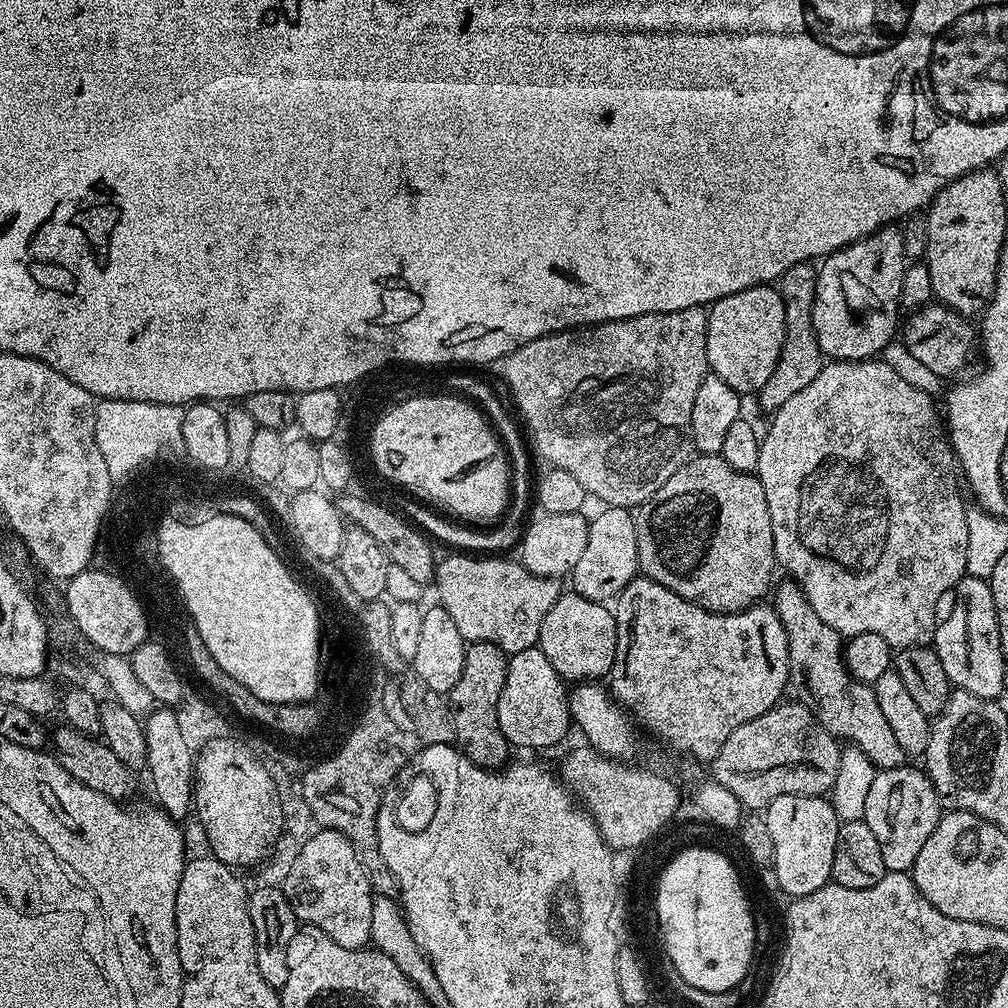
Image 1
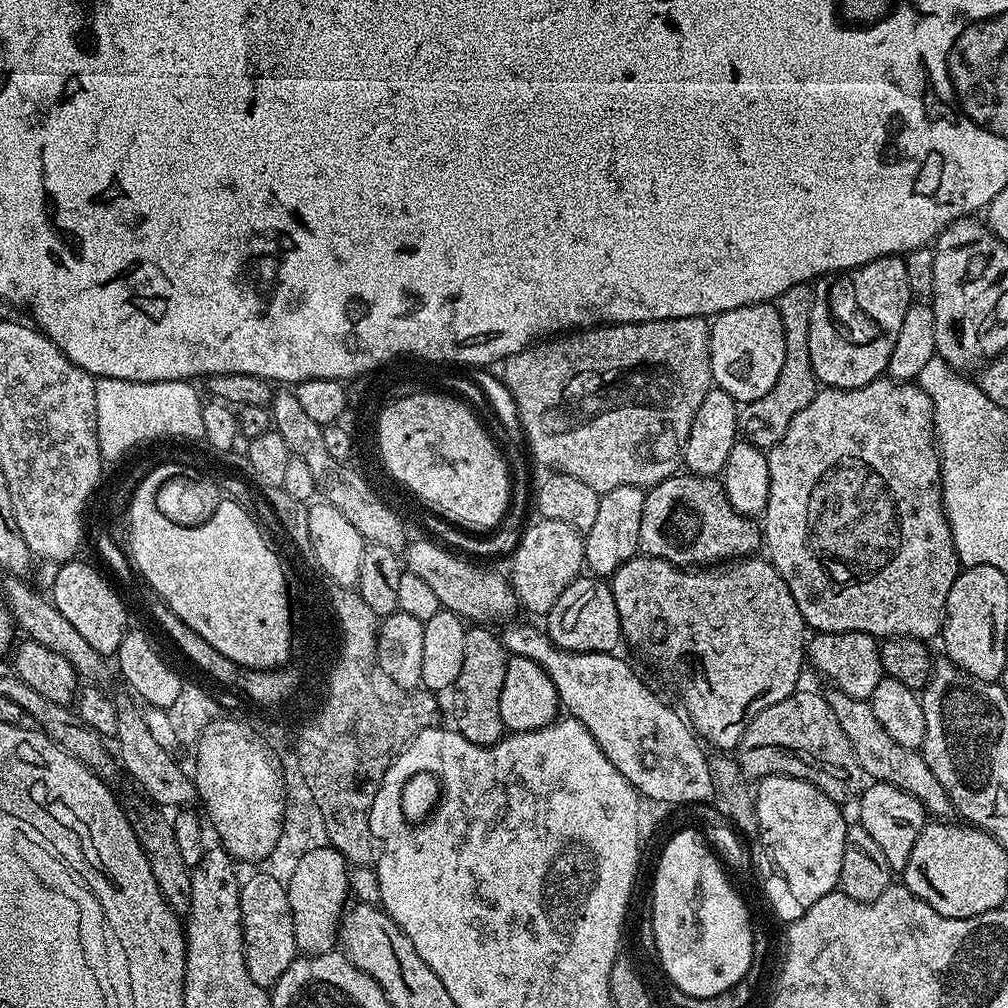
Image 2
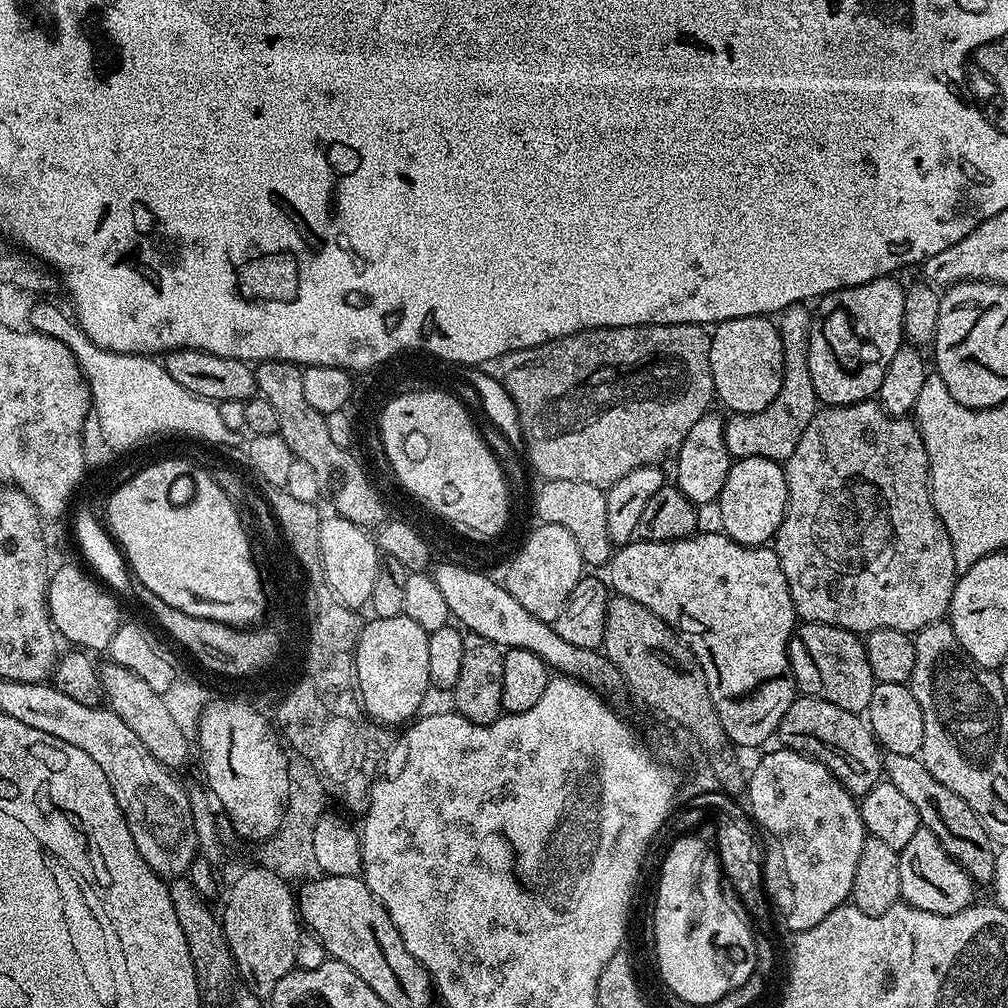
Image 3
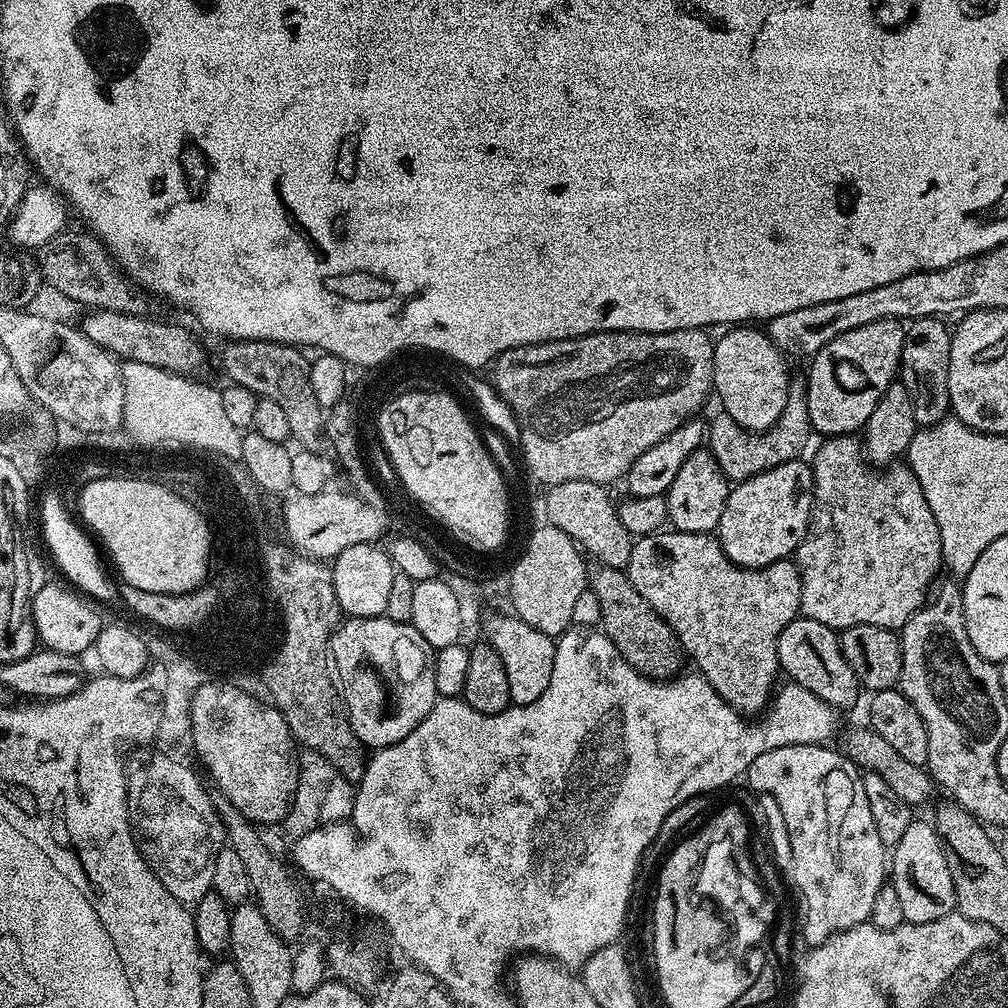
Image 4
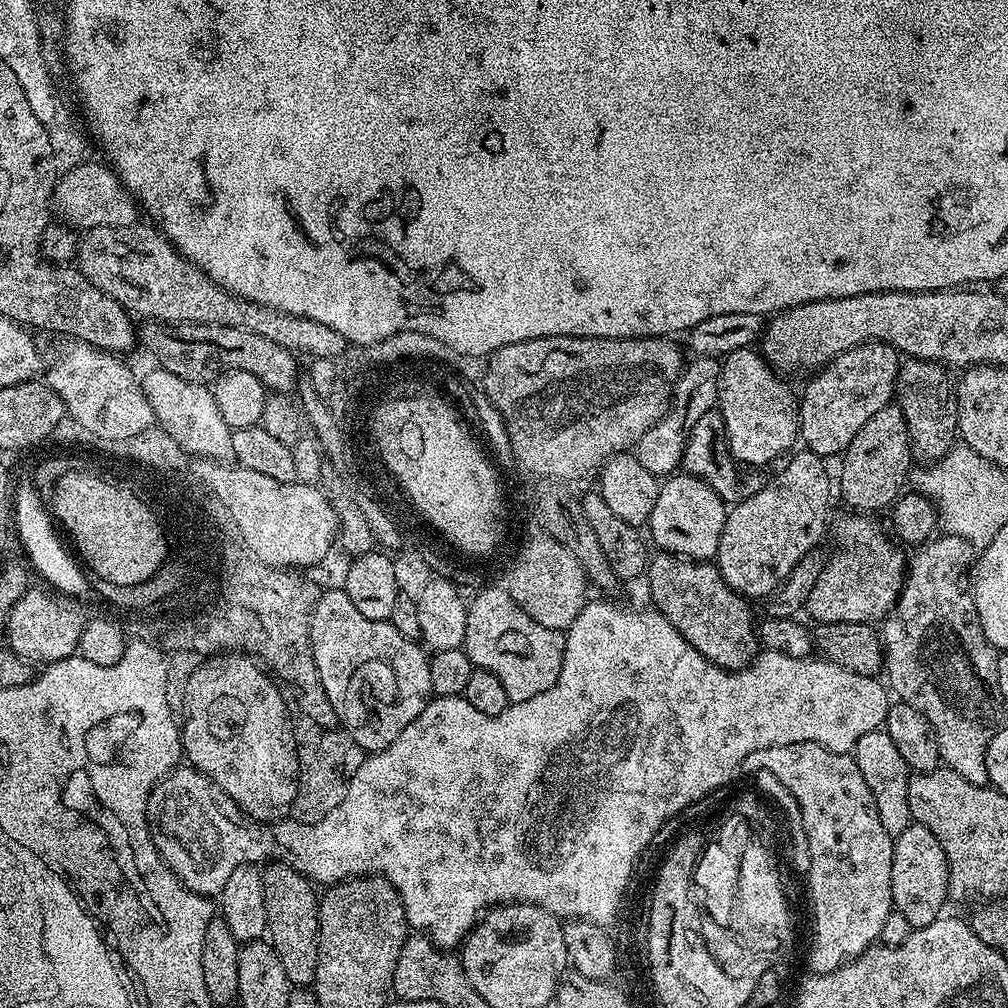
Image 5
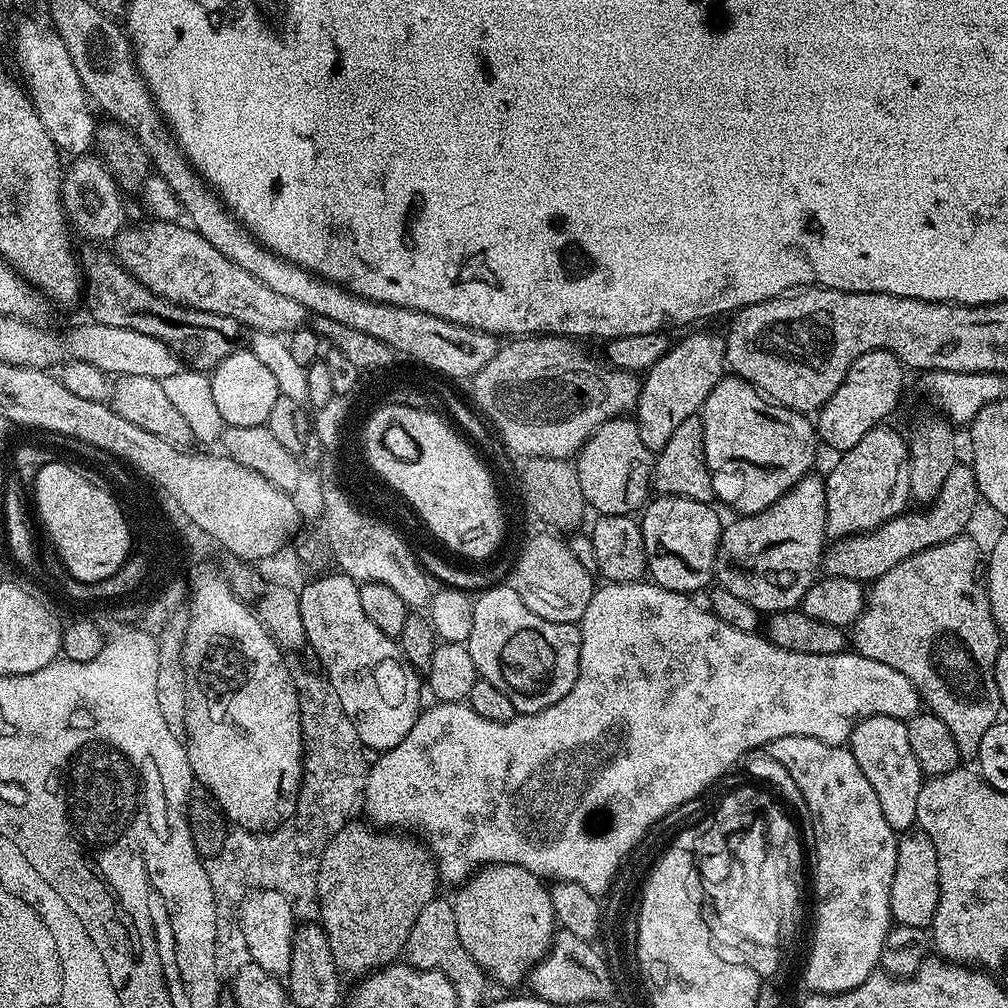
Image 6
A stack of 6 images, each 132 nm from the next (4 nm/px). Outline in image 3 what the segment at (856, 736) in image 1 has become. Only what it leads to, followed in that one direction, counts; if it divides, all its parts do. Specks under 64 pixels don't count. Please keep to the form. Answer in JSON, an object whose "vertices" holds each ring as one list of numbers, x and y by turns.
{"vertices":[[887,754,882,760,882,772,887,783,898,786,898,791,914,805,914,810,918,810,921,825,930,829,940,839,940,845,956,861,964,865,964,869,968,871,973,881,986,880,988,882,993,879,996,852,992,837,988,835,988,831,982,826,974,810,970,810,970,806,966,806,966,802,962,802,962,798,958,798,954,790,942,786,942,782,938,782,938,778,934,778,934,774,926,770,924,761,919,756]]}

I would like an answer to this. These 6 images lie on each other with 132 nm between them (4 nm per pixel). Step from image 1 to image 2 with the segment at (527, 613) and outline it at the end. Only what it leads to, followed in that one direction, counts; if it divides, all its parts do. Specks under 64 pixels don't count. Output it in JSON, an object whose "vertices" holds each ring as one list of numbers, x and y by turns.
{"vertices":[[427,538,427,539,428,540,416,540,413,542,413,544,411,541,411,543,409,543,407,547,405,547,402,553,402,560,403,560,403,563,406,565,407,571,413,572,413,574,418,576,418,578,422,578,422,581,426,582,426,584,430,586,431,590,434,590,434,594,437,595,438,602,440,603,441,609,444,609,450,612,456,612,458,615,460,615,461,618,463,618,465,621,468,621,468,622,492,622,488,620,504,620,504,619,505,619,504,621,507,621,509,618,512,618,512,617,507,618,507,616,512,616,515,614,515,612,518,612,518,601,516,599,516,594,515,592,512,591,511,583,509,583,509,581,505,579,505,577,503,580,503,578,500,577,499,574,496,572,483,572,482,569,475,568,474,565,467,564,466,561,459,560,459,558,456,556,451,556,450,553,452,552,449,551,449,549,445,547,443,543,437,542,435,539,432,539,432,538]]}

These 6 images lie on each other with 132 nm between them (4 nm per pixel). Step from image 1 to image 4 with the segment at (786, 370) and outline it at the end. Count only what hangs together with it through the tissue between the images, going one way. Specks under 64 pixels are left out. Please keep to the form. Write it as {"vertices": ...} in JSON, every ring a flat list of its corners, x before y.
{"vertices":[[789,387,788,401,774,426,765,432,752,432,744,428,734,418,727,414,719,414,706,428,706,447,712,457,718,462,722,474,729,481,739,482,754,474,762,474,774,466,782,466,782,462,790,462,801,455,800,451,808,444,808,435,813,435,814,429,810,422,808,397,803,387]]}

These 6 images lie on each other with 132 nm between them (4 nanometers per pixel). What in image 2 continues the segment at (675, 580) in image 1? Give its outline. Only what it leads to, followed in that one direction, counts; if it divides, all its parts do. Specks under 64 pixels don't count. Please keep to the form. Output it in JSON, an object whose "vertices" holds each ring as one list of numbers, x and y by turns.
{"vertices":[[677,474,647,489,640,527,639,551,643,555,669,560,678,568,692,570,697,566,748,558,761,548,761,525,730,506,719,479]]}

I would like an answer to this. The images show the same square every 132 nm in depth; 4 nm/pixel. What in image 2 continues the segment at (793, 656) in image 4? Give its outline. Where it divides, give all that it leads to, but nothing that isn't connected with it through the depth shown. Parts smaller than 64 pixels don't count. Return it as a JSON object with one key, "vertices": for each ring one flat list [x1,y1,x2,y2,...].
{"vertices":[[816,632,813,637,806,644,807,663,813,664,817,674,825,676,835,691,850,694,850,698,871,701,874,689,884,677,881,641,865,632]]}

